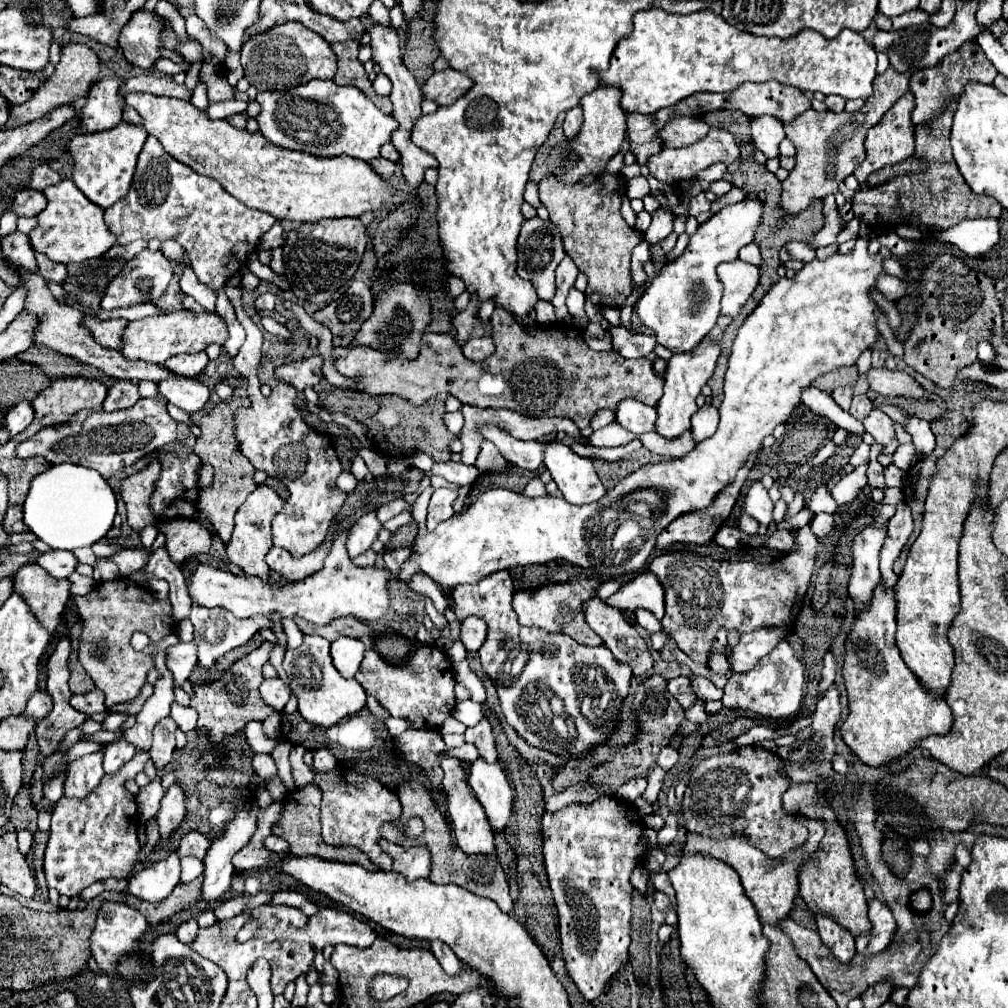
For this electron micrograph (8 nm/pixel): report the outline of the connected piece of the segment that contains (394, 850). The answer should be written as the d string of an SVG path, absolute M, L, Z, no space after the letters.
M381 839L381 847L393 857L393 871L405 875L407 881L427 879L431 873L431 853L427 847L403 847Z

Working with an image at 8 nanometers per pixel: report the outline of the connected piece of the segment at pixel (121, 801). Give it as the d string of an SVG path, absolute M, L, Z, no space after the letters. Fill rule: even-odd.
M137 753L133 761L129 761L119 773L105 775L101 785L83 801L69 797L61 797L57 801L43 863L49 887L55 887L61 895L77 897L95 881L107 877L129 879L133 875L139 853L137 823L133 819L137 819L139 813L135 795L129 793L123 783L141 773L149 759L149 753Z

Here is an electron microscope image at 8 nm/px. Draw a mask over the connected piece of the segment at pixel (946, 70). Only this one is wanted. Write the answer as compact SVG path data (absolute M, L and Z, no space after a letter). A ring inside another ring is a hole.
M967 41L965 45L961 45L961 49L957 49L957 53L945 55L941 63L929 67L929 69L919 69L917 73L913 73L909 89L915 95L915 109L913 109L913 123L921 125L927 123L929 119L933 119L943 107L945 103L953 97L959 95L961 89L965 89L965 85L969 81L977 81L977 83L993 83L993 79L997 77L997 69L993 67L993 63L987 59L987 55L983 53L983 49L979 47L979 43L975 41Z

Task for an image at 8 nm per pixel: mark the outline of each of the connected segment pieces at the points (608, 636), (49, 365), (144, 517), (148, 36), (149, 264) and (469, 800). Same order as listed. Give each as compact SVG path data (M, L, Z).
M591 597L583 605L583 615L587 625L603 639L603 645L621 663L627 663L635 677L641 677L653 667L653 657L647 641L625 621L621 611L605 605L597 597Z
M31 345L25 353L17 355L19 361L35 363L43 369L47 377L87 377L87 379L97 379L103 383L115 383L113 377L105 375L103 371L89 367L73 357L65 357L57 353L55 349L45 349L45 345Z
M153 461L141 473L121 481L121 497L127 505L127 519L135 531L159 523L149 505L149 497L153 495L153 483L157 483L157 477L161 477L161 463Z
M135 11L129 23L121 29L119 37L119 47L125 55L125 59L141 69L151 69L153 63L159 59L157 49L161 47L159 43L159 33L169 23L163 19L157 11Z
M145 249L133 261L129 261L123 267L123 271L109 283L107 293L101 301L101 307L105 311L113 311L113 309L121 309L121 307L135 307L135 305L157 301L165 293L171 277L173 277L171 261L167 257L163 257L163 253L159 253L159 251L153 253L153 251Z
M443 757L441 759L441 767L445 771L443 777L443 789L447 793L447 805L449 805L449 817L451 817L451 827L455 833L455 841L461 847L463 853L473 855L473 853L493 853L495 851L495 843L493 843L493 829L489 829L489 821L485 817L485 811L481 807L481 803L475 799L471 787L465 783L463 779L463 767L461 761L451 759L451 757Z

